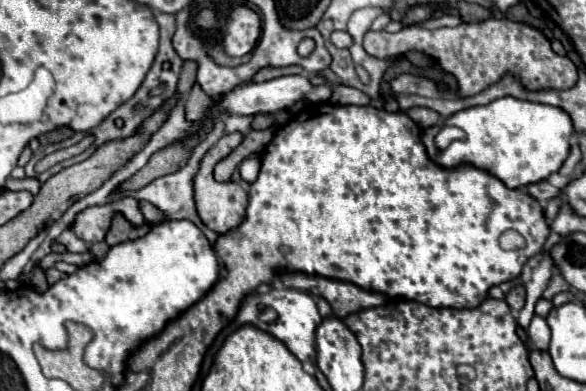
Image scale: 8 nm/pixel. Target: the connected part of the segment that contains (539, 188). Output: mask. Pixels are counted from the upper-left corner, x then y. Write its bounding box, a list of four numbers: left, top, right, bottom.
[527,181,559,203]

